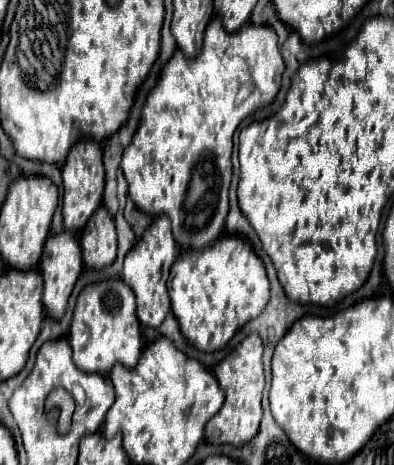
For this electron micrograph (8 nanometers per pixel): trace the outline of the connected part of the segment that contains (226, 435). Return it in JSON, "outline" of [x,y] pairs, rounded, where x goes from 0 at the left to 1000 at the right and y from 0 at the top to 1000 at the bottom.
{"outline":[[[652,716],[627,720],[561,781],[546,789],[546,811],[571,845],[571,867],[556,888],[525,910],[520,944],[536,957],[596,957],[612,961],[632,953],[652,927],[668,897],[662,854],[673,837],[673,798],[668,798],[668,733]]]}

